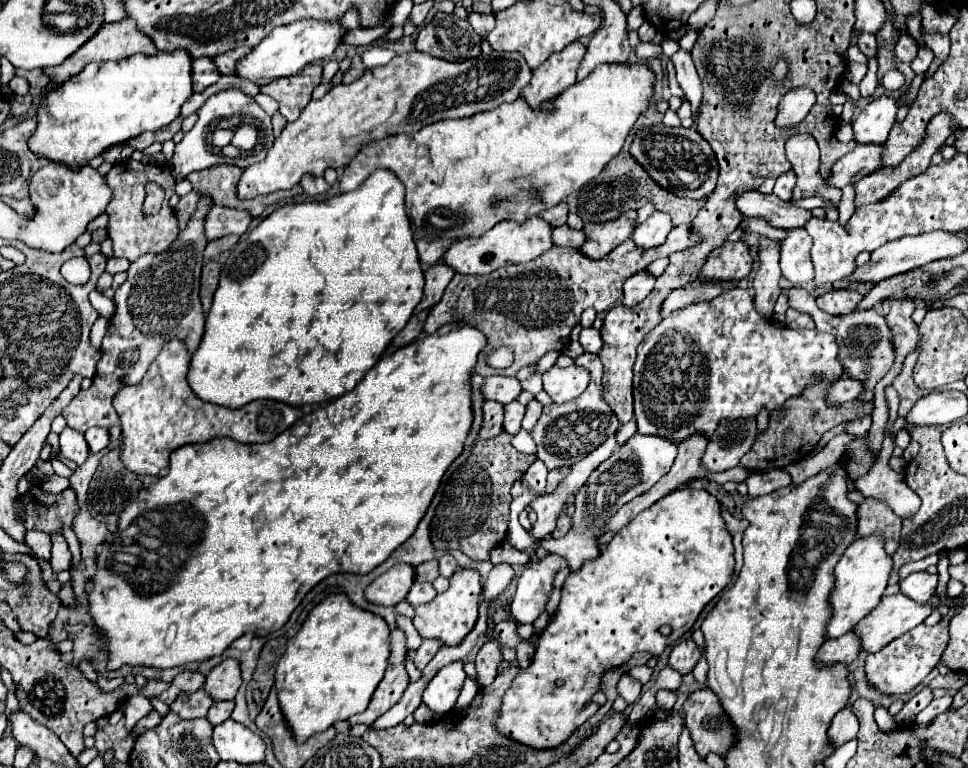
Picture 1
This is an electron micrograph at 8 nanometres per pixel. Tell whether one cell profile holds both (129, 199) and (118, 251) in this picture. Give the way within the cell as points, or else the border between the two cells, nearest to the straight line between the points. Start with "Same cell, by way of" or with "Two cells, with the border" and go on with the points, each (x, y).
Same cell, by way of (124, 224)

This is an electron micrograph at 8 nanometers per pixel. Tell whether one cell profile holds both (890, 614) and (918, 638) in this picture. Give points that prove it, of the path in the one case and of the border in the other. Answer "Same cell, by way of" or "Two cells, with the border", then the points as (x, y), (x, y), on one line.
Two cells, with the border (868, 654), (880, 651), (885, 645), (892, 643), (901, 635), (912, 631), (923, 623)

